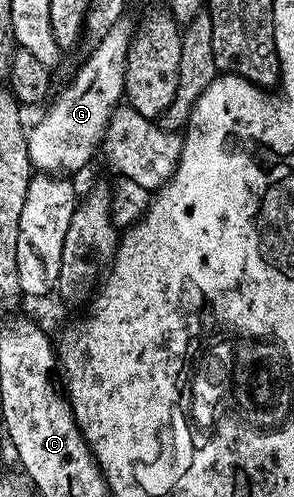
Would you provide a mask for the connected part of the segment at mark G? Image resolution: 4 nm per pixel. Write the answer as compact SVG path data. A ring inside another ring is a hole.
M121 18L105 39L83 60L71 84L55 99L55 104L43 115L43 120L30 128L27 136L32 168L39 173L71 173L79 171L100 150L107 123L116 111L125 92L125 65L131 47L133 27ZM120 99L120 100L119 100Z

